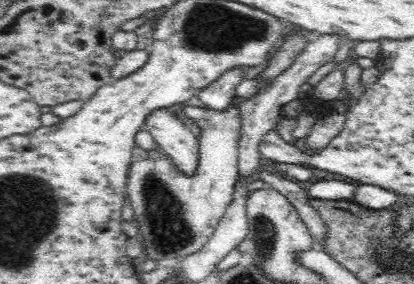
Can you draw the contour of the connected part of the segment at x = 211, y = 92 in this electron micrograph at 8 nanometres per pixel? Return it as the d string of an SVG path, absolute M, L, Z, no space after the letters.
M242 69L223 72L215 81L197 89L192 101L211 109L223 109L234 93L234 86L246 77Z

